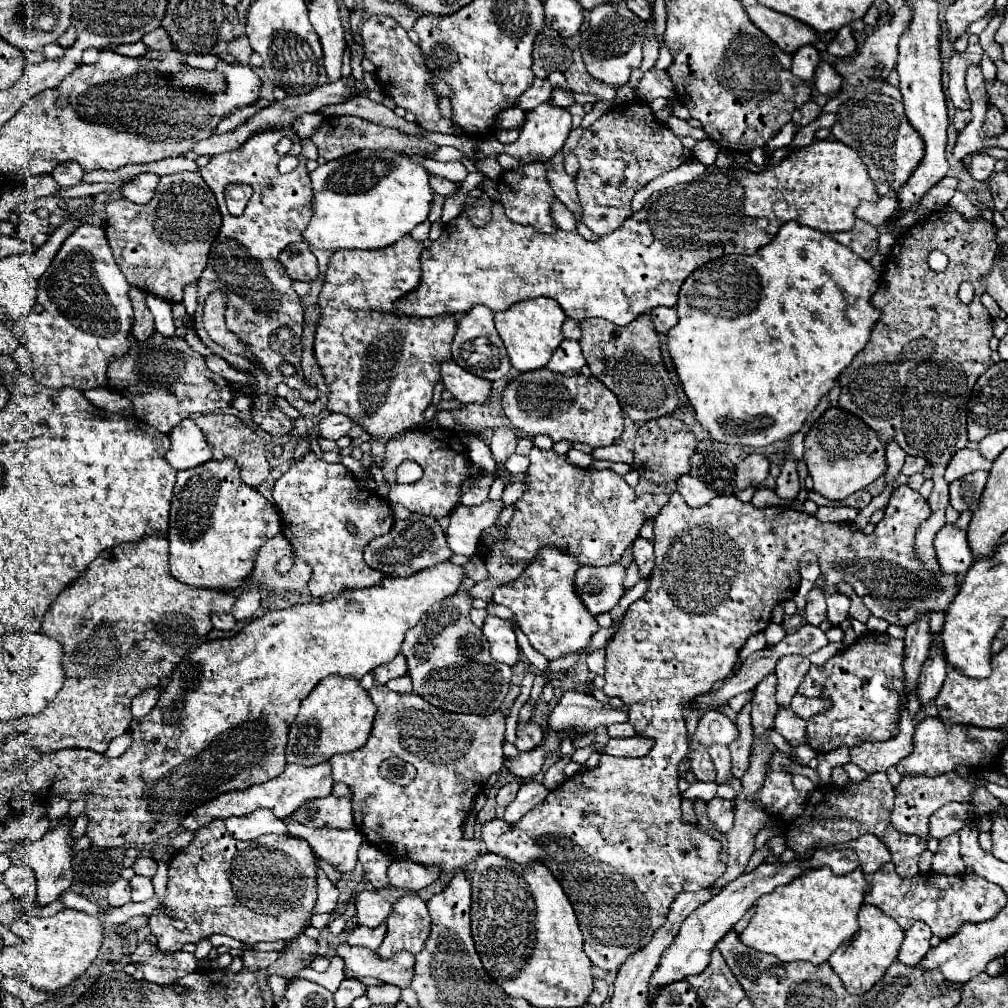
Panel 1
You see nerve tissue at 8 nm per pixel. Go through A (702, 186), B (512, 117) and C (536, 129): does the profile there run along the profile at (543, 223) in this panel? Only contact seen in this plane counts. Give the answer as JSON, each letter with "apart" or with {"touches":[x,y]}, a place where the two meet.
{"A":{"touches":[523,223]},"B":"apart","C":{"touches":[531,162]}}

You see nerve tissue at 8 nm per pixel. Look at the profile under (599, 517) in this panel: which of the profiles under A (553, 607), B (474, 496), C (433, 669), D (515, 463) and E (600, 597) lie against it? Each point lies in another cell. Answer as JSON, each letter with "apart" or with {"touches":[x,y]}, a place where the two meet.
{"A":{"touches":[531,560]},"B":"apart","C":{"touches":[469,589]},"D":{"touches":[528,464]},"E":{"touches":[600,565]}}

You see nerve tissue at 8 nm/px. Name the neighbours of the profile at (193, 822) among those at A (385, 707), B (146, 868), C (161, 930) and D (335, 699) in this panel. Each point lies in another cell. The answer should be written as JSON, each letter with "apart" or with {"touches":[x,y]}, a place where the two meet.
{"A":{"touches":[331,771]},"B":"apart","C":{"touches":[209,823]},"D":{"touches":[307,766]}}

